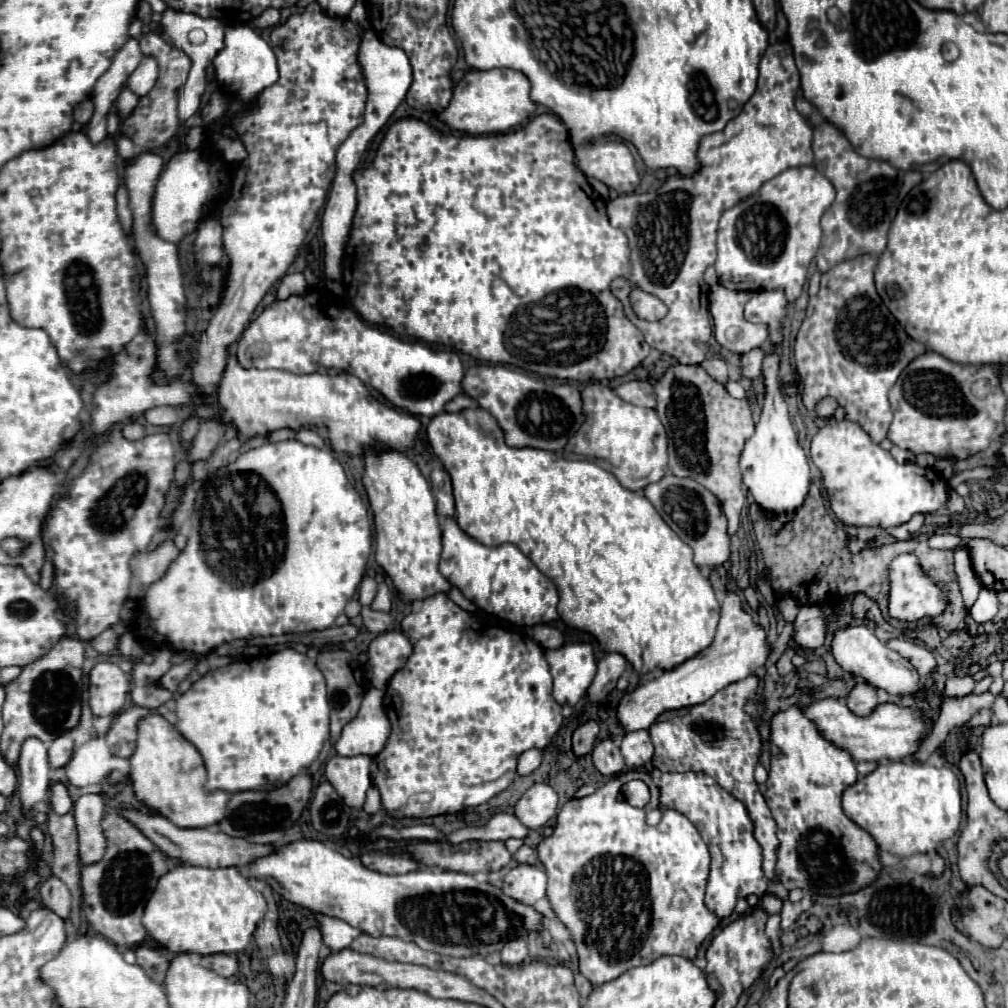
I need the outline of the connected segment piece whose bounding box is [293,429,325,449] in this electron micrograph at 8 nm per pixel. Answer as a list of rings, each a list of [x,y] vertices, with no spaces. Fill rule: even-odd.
[[[301,429],[301,431],[297,431],[295,435],[293,435],[293,439],[295,441],[301,441],[301,443],[305,443],[305,445],[313,445],[313,447],[325,447],[325,441],[323,441],[323,437],[319,437],[315,431],[307,431],[307,429]]]

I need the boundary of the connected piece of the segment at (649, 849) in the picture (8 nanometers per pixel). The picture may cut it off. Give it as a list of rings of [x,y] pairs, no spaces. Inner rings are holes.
[[[621,773],[609,779],[593,795],[567,801],[557,813],[553,835],[545,837],[537,845],[539,861],[549,877],[547,899],[551,901],[559,921],[571,931],[579,957],[579,971],[591,981],[591,985],[613,981],[625,971],[653,963],[663,955],[695,959],[701,943],[721,923],[721,919],[715,913],[709,913],[705,905],[705,885],[709,879],[711,857],[695,825],[675,809],[665,809],[661,823],[655,827],[645,821],[647,811],[659,807],[659,795],[661,791],[653,785],[649,773]],[[631,779],[641,779],[651,789],[651,801],[645,809],[635,809],[621,797],[621,785]]]

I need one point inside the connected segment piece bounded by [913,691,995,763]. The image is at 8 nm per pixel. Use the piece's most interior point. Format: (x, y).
(955, 712)

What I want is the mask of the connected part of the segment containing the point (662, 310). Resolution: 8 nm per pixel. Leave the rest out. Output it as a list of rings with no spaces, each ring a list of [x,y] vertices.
[[[633,287],[629,297],[631,297],[631,305],[635,307],[635,315],[639,319],[659,321],[659,319],[663,319],[667,315],[667,305],[661,299],[653,297],[651,293],[645,293],[643,289]]]

